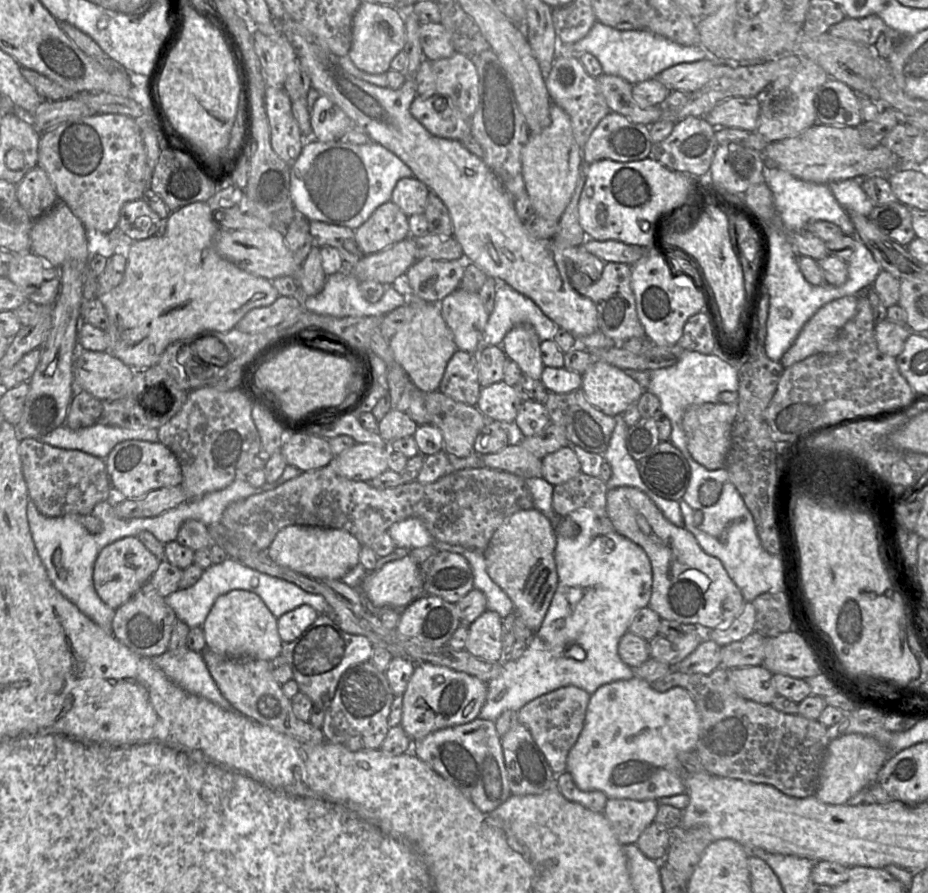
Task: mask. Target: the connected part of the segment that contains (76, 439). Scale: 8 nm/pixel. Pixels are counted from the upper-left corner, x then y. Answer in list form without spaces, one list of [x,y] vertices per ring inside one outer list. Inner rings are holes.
[[[103,423],[71,429],[65,424],[40,437],[39,441],[65,450],[78,450],[105,460],[111,450],[126,440],[158,442],[157,429],[112,427]]]

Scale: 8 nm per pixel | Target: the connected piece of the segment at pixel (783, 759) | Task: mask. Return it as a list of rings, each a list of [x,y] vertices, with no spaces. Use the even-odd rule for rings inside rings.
[[[718,667],[710,674],[671,671],[650,684],[658,692],[680,686],[691,694],[700,714],[700,733],[695,752],[708,773],[769,784],[792,797],[814,795],[830,742],[828,727],[818,720],[786,714],[771,704],[741,697],[732,688],[729,669],[732,668]]]

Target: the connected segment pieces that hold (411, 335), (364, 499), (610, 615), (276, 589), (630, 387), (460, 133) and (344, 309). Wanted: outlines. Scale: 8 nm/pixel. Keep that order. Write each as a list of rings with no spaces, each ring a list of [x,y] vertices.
[[[414,293],[410,303],[414,316],[389,340],[395,361],[403,368],[410,380],[423,392],[439,390],[446,366],[458,350],[452,331],[444,321],[439,303],[427,302]]]
[[[331,465],[304,471],[278,487],[231,503],[223,512],[220,523],[244,535],[260,550],[267,550],[277,533],[286,526],[308,525],[346,530],[360,542],[369,545],[379,534],[409,517],[420,519],[430,534],[441,542],[460,545],[483,553],[493,533],[512,514],[533,508],[533,497],[525,479],[510,472],[488,467],[461,469],[443,475],[432,483],[417,480],[392,488],[379,489],[366,481],[354,481],[339,475]]]
[[[578,508],[568,516],[579,525],[580,532],[575,537],[556,536],[554,559],[558,584],[544,620],[519,659],[502,661],[499,676],[487,683],[486,700],[477,718],[495,722],[503,711],[519,711],[533,699],[564,686],[573,685],[592,695],[604,684],[634,677],[633,668],[625,664],[618,654],[618,643],[628,631],[635,614],[649,605],[651,562],[639,545],[616,531],[605,529],[590,508]]]
[[[229,557],[220,564],[212,564],[204,570],[201,578],[193,586],[178,589],[165,597],[165,601],[175,612],[178,620],[187,624],[189,628],[196,628],[202,627],[217,598],[232,590],[247,590],[257,594],[277,619],[303,604],[310,605],[319,614],[326,613],[327,601],[322,595],[307,592],[292,582],[261,573]]]
[[[594,359],[582,374],[581,389],[593,406],[612,417],[637,404],[645,391],[624,370],[600,359]]]
[[[435,94],[429,98],[416,96],[410,105],[410,113],[431,134],[437,137],[461,141],[471,135],[471,117],[464,116],[452,103],[448,103],[446,98],[441,95]]]
[[[345,266],[341,271],[327,276],[323,290],[320,293],[314,296],[303,297],[302,306],[317,314],[335,317],[363,317],[384,316],[405,304],[405,298],[391,285],[385,287],[384,294],[378,302],[370,303],[363,298],[359,284],[360,280]]]

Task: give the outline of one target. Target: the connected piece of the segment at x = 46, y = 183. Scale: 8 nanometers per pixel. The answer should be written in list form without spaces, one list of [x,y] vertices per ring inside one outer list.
[[[40,166],[28,171],[16,185],[16,197],[33,220],[44,215],[59,201],[53,184]]]

